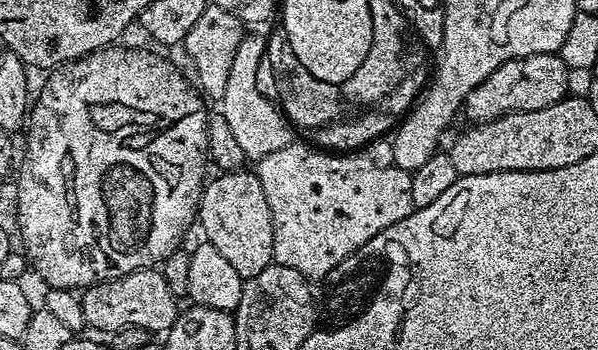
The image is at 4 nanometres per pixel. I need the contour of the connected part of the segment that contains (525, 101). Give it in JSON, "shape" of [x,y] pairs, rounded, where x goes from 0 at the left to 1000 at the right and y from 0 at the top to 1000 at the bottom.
{"shape":[[[936,154],[890,157],[873,169],[856,169],[814,220],[778,283],[774,329],[793,354],[813,351],[823,340],[833,340],[856,317],[893,317],[895,311],[915,311],[915,300],[928,300],[953,269],[953,206],[948,200]]]}

